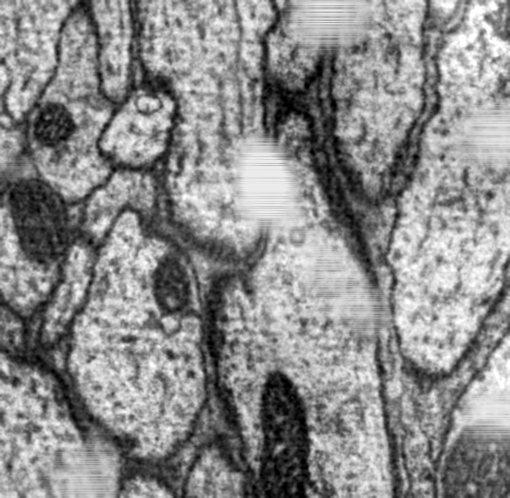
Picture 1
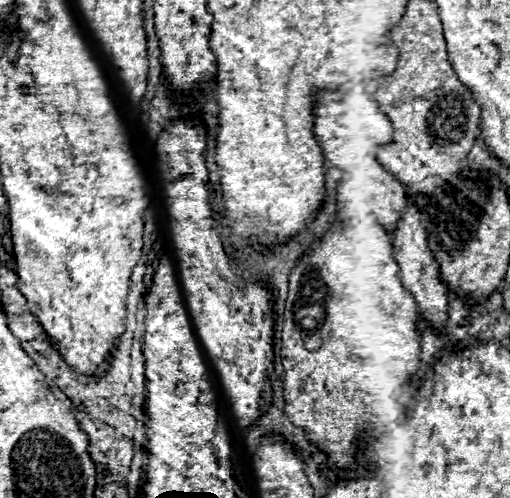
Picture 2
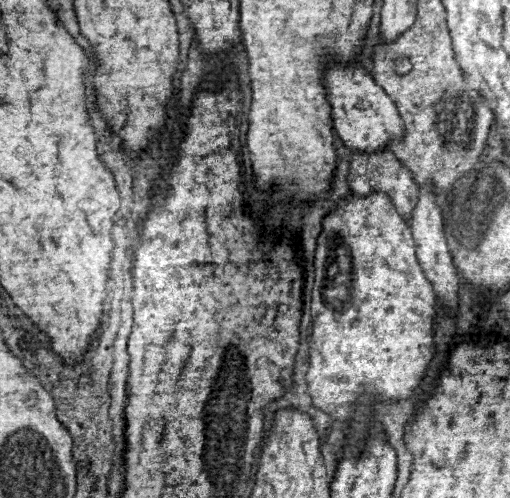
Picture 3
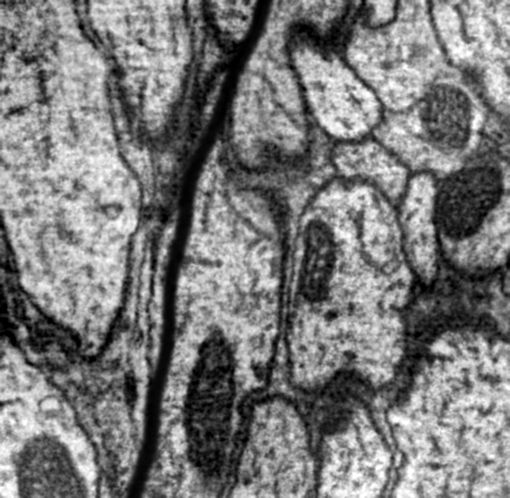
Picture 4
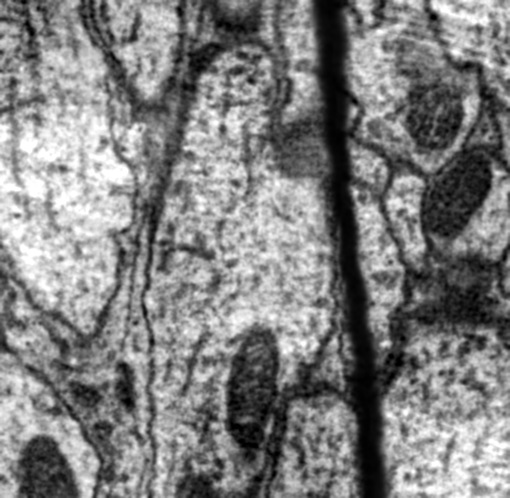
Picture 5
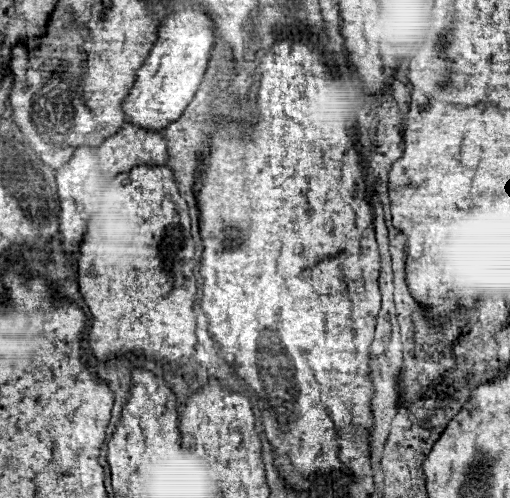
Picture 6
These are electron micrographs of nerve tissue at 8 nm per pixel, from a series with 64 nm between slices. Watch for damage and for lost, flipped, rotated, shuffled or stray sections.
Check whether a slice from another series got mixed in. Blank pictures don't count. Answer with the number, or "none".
none

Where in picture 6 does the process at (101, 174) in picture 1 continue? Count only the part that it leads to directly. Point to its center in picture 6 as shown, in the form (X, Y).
(86, 67)

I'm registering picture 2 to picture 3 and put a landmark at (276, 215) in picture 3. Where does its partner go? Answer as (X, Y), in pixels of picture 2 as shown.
(253, 234)

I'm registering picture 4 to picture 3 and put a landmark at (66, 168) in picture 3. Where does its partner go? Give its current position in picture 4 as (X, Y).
(87, 173)

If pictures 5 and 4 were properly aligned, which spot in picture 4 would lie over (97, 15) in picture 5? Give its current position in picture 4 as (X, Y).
(100, 19)

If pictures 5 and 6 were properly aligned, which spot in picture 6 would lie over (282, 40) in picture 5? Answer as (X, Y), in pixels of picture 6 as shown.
(260, 44)

